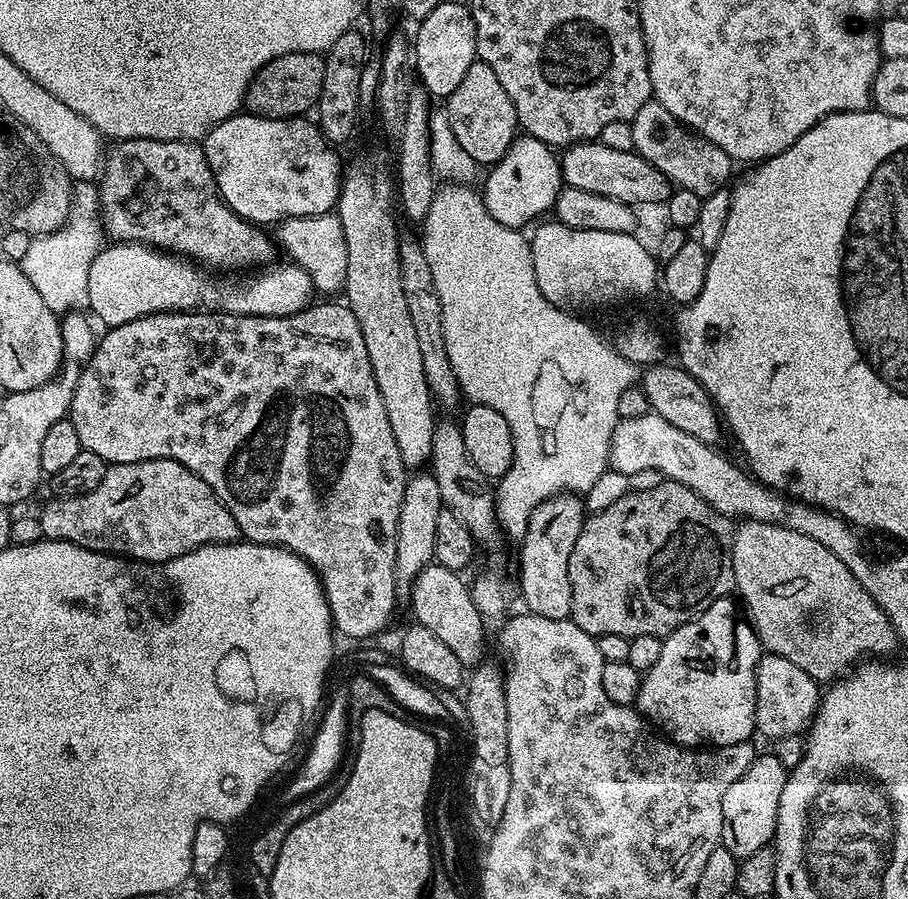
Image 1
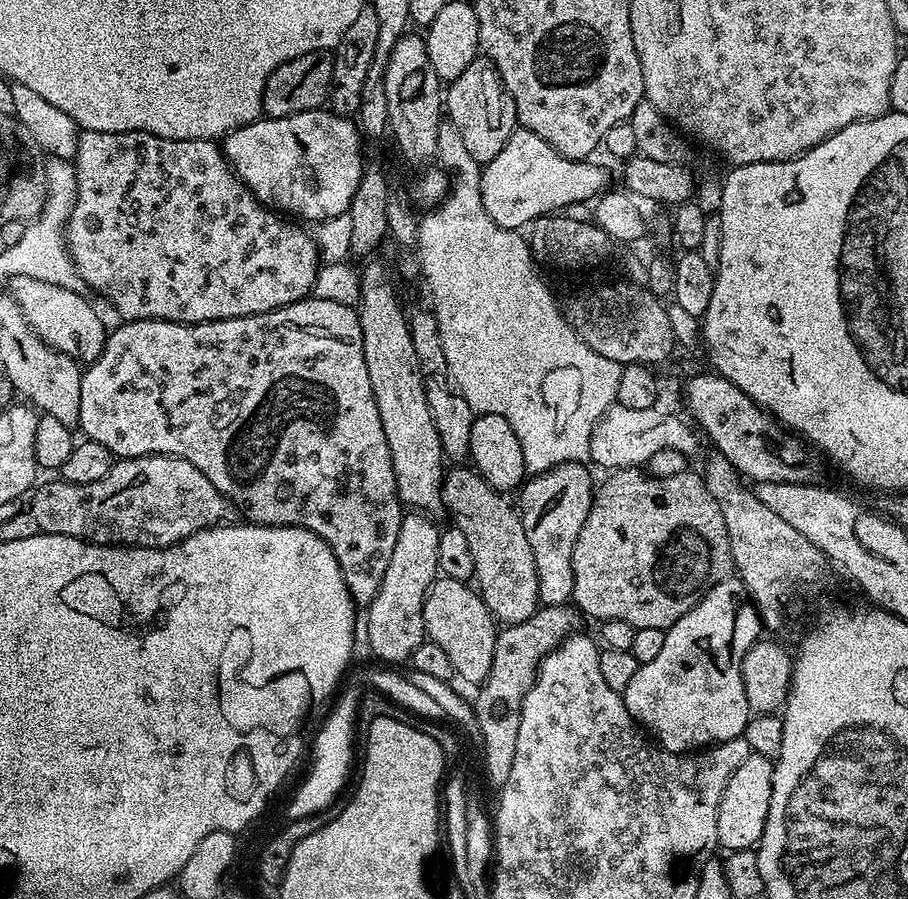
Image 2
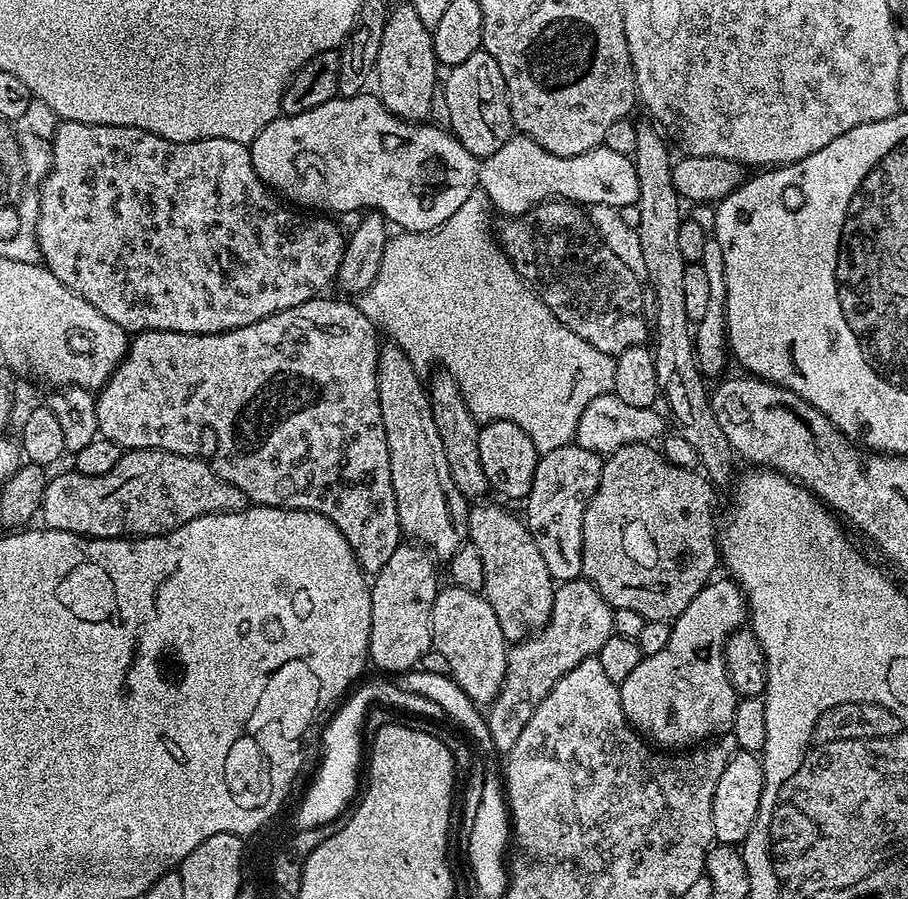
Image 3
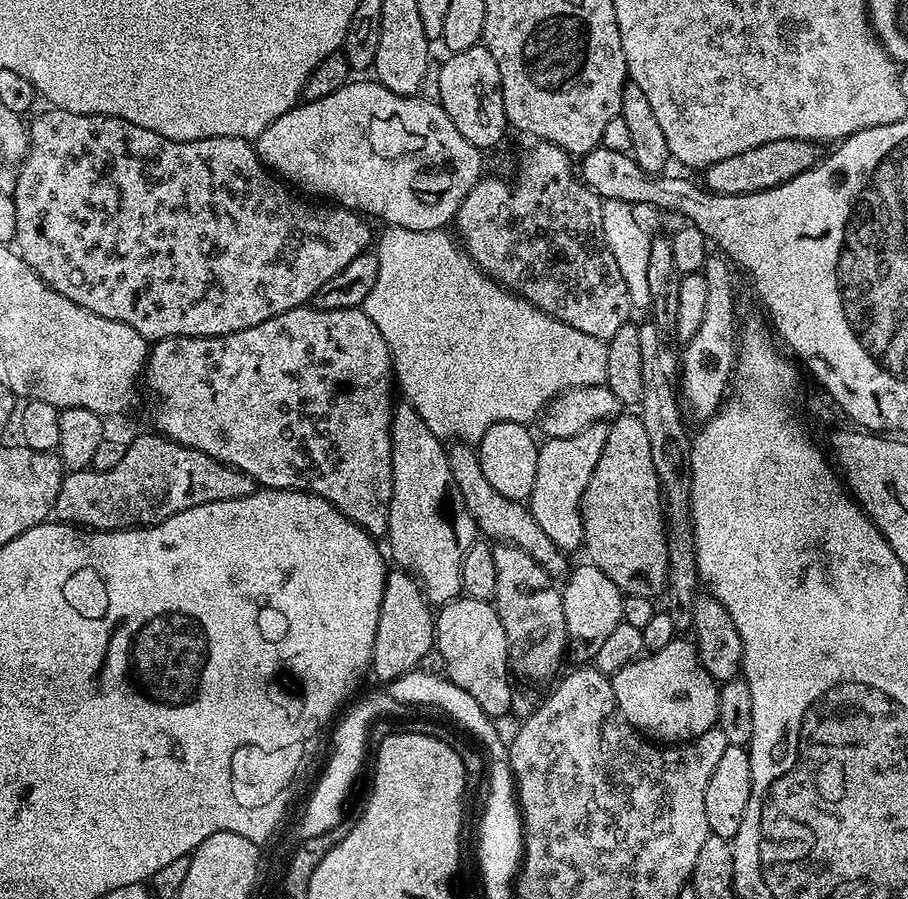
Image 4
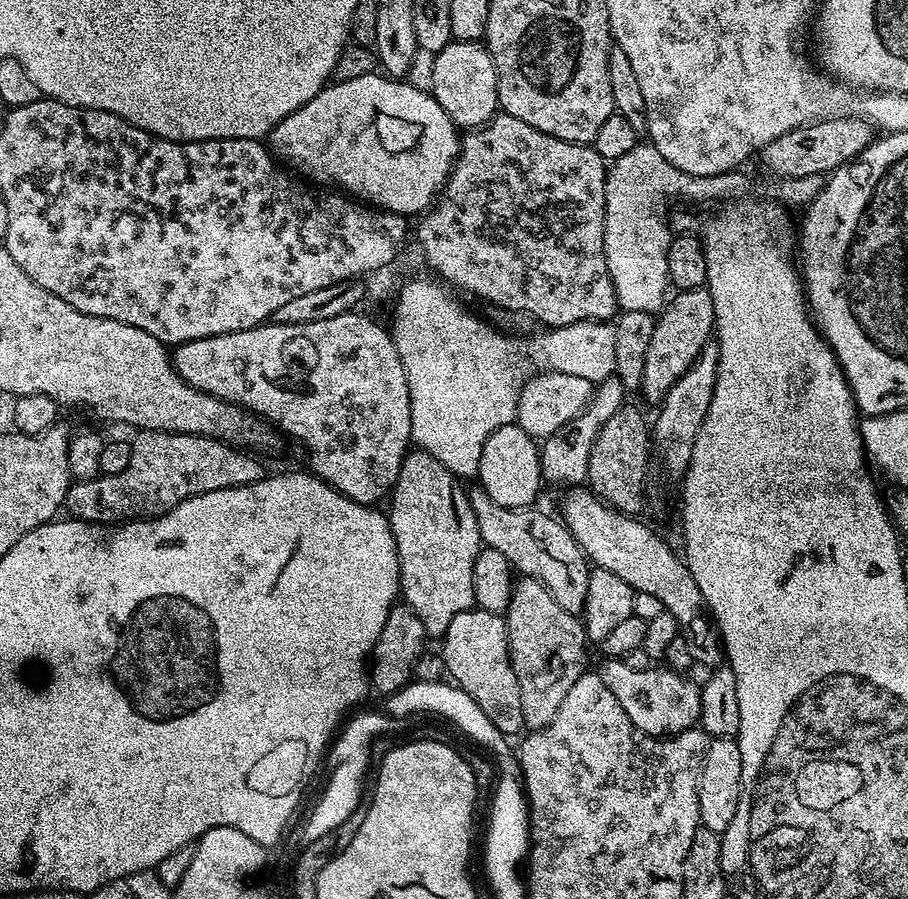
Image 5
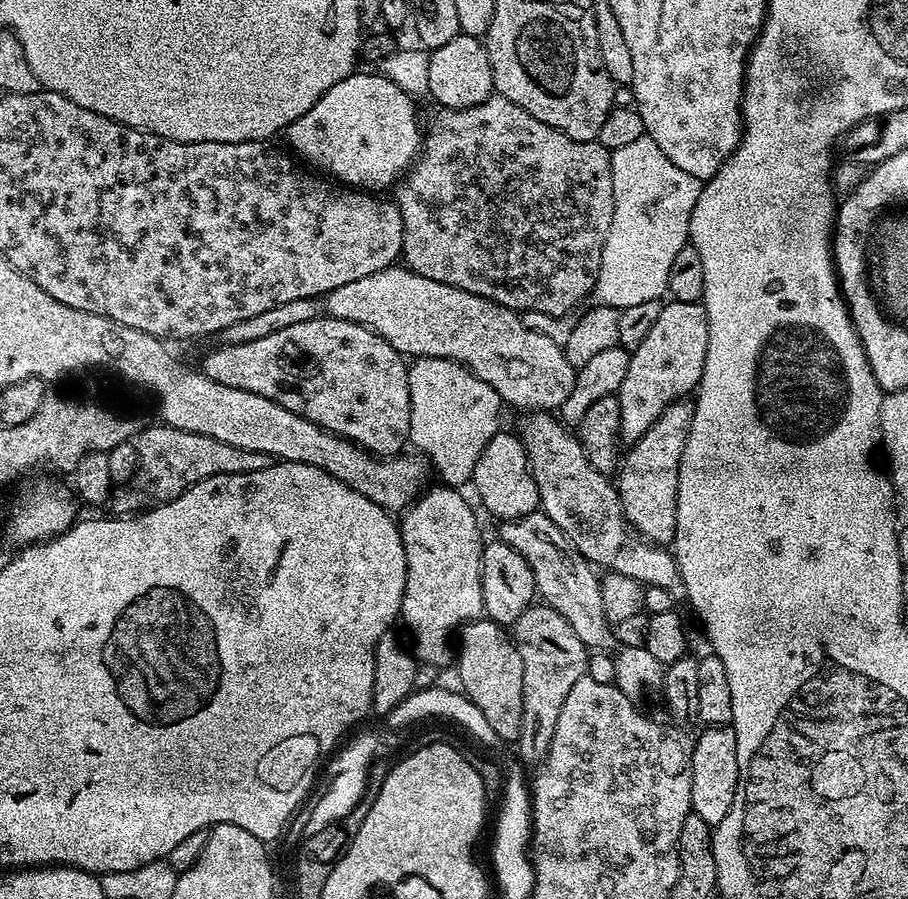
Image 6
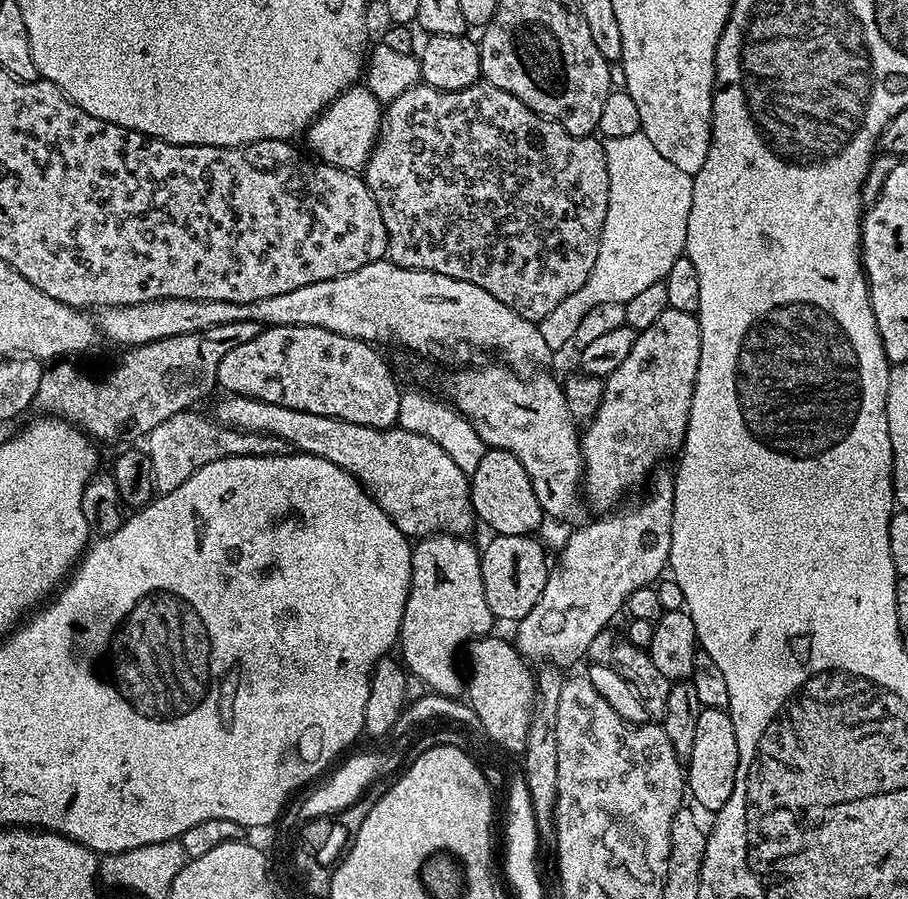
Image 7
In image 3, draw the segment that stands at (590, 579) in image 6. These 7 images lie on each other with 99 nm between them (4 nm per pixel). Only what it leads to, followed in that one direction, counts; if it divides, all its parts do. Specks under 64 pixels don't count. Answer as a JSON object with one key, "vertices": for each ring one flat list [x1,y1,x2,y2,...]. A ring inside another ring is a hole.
{"vertices":[[436,370,427,381,428,401,432,407,434,426,438,426,438,438,442,438,442,451,446,453,446,466,450,466,450,478,465,498,480,498,489,491,486,470,482,470,482,458,478,454,478,438,481,425,470,414,462,398,460,387,449,372]]}

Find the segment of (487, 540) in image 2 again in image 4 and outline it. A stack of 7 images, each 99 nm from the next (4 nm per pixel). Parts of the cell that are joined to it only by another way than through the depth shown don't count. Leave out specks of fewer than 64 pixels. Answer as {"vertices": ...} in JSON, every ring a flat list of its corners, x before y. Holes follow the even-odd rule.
{"vertices":[[497,543,493,547,496,595,494,607,506,630,508,666,517,681,529,680,532,684,544,684,555,674,560,658,566,654,568,631,566,616,562,614,561,589,554,585,553,577,538,566,526,550,514,544]]}

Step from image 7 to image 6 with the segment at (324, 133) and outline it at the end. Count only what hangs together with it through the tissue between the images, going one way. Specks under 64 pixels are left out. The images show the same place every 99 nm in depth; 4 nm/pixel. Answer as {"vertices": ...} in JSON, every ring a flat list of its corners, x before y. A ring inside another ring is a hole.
{"vertices":[[360,71,330,86,302,118,286,129,287,147,301,161,317,164,321,173,345,186,357,190,391,189,422,151,422,124,416,121,413,97,381,74,371,76]]}

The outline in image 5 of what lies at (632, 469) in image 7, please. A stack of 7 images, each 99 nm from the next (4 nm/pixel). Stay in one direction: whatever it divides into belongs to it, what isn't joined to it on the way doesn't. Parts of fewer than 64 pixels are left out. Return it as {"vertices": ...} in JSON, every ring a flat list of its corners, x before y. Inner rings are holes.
{"vertices":[[707,287,677,291,675,295,656,316,654,335,650,338,650,350,646,350,646,367,642,369,639,391,644,392,645,398,652,406,659,405,670,386,674,386,674,382,678,382,678,378,682,378,682,374,690,370,698,354,713,339,716,327,714,302]]}

